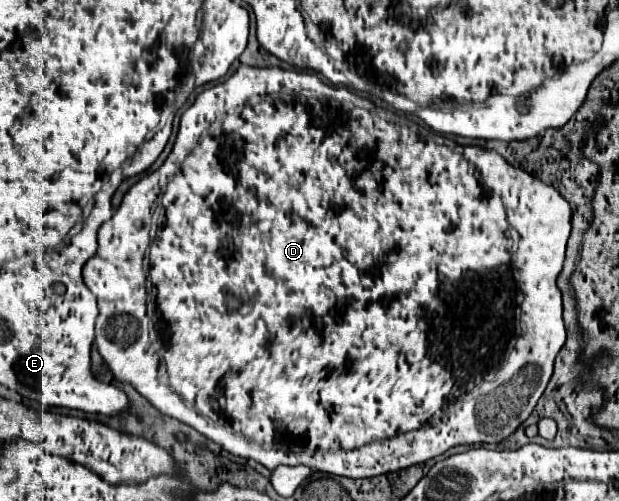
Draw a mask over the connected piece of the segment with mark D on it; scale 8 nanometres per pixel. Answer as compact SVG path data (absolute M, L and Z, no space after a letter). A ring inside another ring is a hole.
M240 66L226 82L204 90L196 98L196 102L182 114L180 122L182 122L180 126L198 126L198 142L196 142L196 132L192 132L194 138L190 140L188 138L190 130L180 130L178 142L176 142L174 150L170 152L170 156L164 160L164 164L156 172L152 172L152 174L144 176L142 180L138 180L124 194L122 204L116 210L116 214L108 222L104 222L100 226L100 230L98 230L98 252L96 252L94 258L90 258L84 264L84 270L82 270L84 284L98 298L100 314L98 314L98 322L96 322L96 346L98 346L98 352L104 358L104 362L110 366L110 370L112 370L116 380L128 382L144 398L148 398L152 406L158 406L162 414L172 416L172 418L192 426L194 430L198 430L206 438L210 438L212 442L220 444L230 454L236 454L236 456L242 456L242 458L252 458L252 460L260 462L262 466L266 466L268 470L274 470L280 464L286 464L286 466L304 464L304 466L308 466L312 470L336 474L336 476L348 476L348 478L372 478L372 476L380 476L380 474L386 474L386 472L396 472L396 470L402 470L402 468L410 468L414 464L422 464L422 462L426 462L426 460L430 460L434 456L440 456L448 448L458 446L458 444L498 444L504 438L508 438L520 426L520 412L522 412L522 422L530 416L530 412L534 410L536 402L540 400L540 396L542 396L542 392L544 392L544 388L546 388L546 384L548 384L548 380L552 376L554 358L556 358L558 350L562 348L562 344L566 340L566 330L564 330L564 322L562 322L562 300L560 300L560 290L556 288L556 278L554 276L558 276L558 272L562 270L566 240L570 236L570 206L558 194L558 190L554 190L552 186L548 186L542 180L534 178L526 170L514 168L496 150L488 150L488 148L482 148L482 146L466 146L464 152L458 154L458 150L462 150L462 148L458 148L452 140L446 140L444 136L432 134L430 128L426 128L426 126L420 128L416 122L410 122L404 116L392 114L388 110L384 114L384 108L378 108L370 100L360 98L360 96L356 96L356 94L352 94L352 92L348 92L344 88L330 88L314 74L298 74L298 72L282 70L282 68ZM158 196L162 196L164 214L162 214L162 218L158 218L156 236L154 236L154 240L151 240L149 232ZM512 228L520 236L518 248L514 252L514 258L512 258ZM149 246L150 282L152 282L152 302L154 302L152 312L154 312L154 320L158 320L158 336L162 336L162 356L158 356L158 348L154 348L154 344L150 340L150 328L148 328L150 320L148 320L148 314L146 314L146 273L142 270L142 260L144 260L146 248L149 248Z

